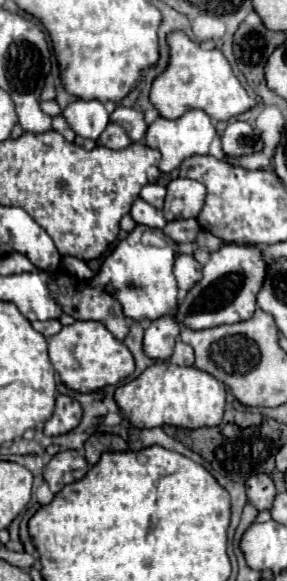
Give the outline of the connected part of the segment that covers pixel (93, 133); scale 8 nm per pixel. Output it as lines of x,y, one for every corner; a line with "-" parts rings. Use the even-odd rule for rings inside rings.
74,100
68,108
64,108
62,116
78,136
92,140
98,140
110,122
110,116
100,100

